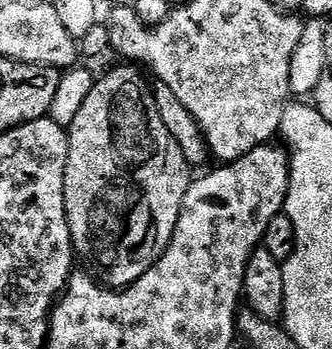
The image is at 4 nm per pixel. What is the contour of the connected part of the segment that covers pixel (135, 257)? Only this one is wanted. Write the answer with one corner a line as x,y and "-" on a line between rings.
123,63
120,69
109,70
84,95
83,102
80,103
79,110
75,113
75,118
72,119
71,125
69,124
67,135
69,155
65,163
65,215
67,216
69,231
71,232
71,243
75,250
76,258
80,262
83,260
88,265
84,266
89,270
91,276
100,285
108,289
127,289
141,275
145,275
145,271
149,271
149,267
153,267
157,263
157,259
161,259
161,255
169,247
169,243
173,239
175,228
177,227
177,219
181,215
181,203
185,199
185,191
189,191
193,180
192,166
187,164
181,147
177,145
177,141
161,121
152,97
152,90
149,88
148,83
146,85
143,82
143,77
138,71
140,72
138,68
132,67
127,63

